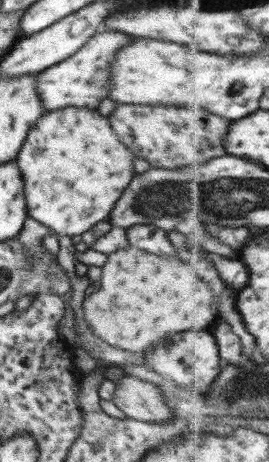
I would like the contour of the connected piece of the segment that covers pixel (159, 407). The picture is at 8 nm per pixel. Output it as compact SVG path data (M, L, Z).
M128 374L118 380L111 401L132 419L159 424L173 420L174 413L165 403L161 388Z

